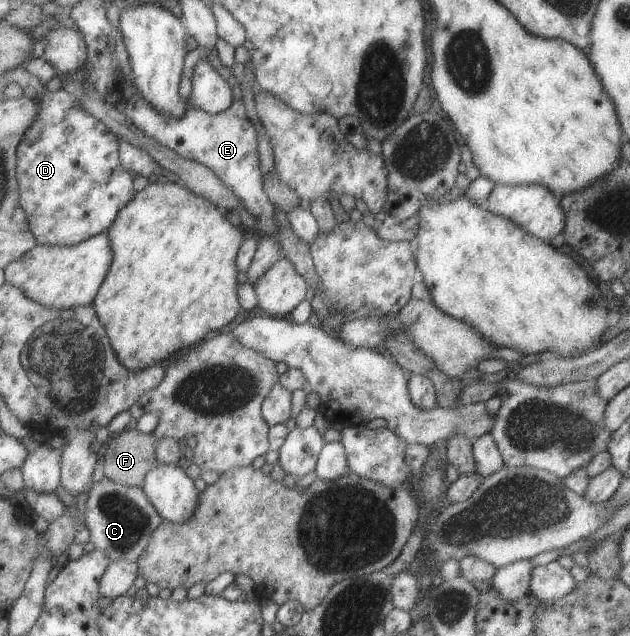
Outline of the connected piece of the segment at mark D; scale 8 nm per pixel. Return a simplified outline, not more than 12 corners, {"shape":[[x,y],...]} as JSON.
{"shape":[[49,91],[18,148],[37,242],[108,232],[136,195],[120,137]]}

